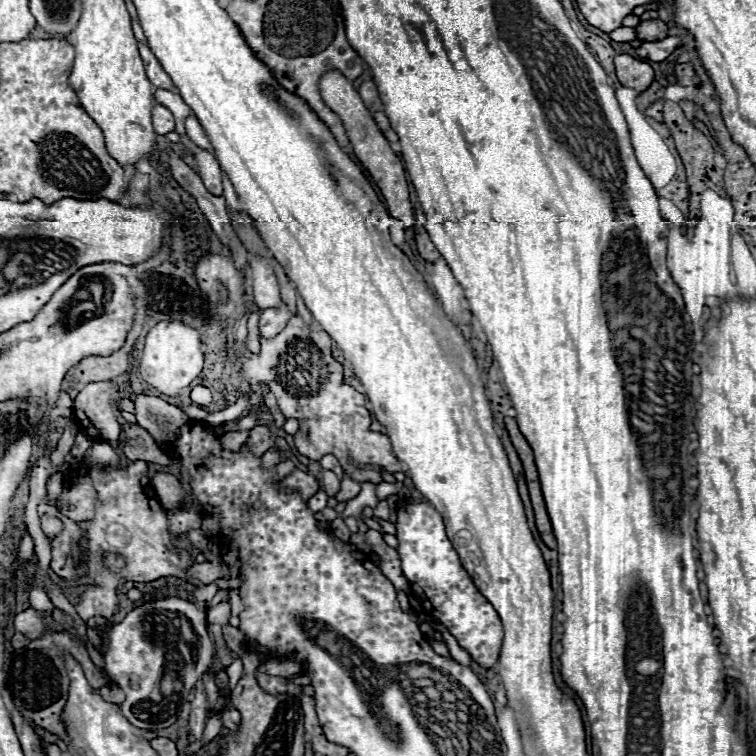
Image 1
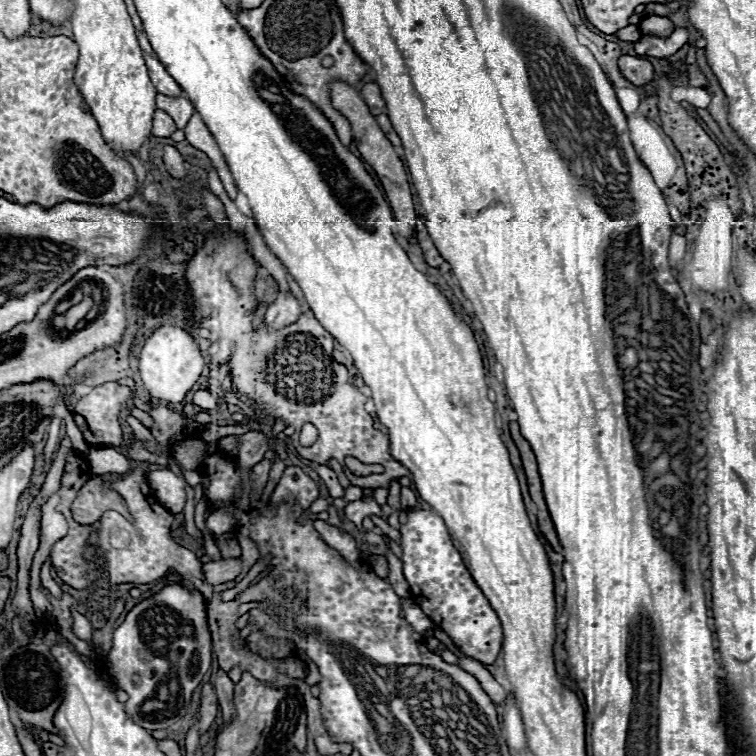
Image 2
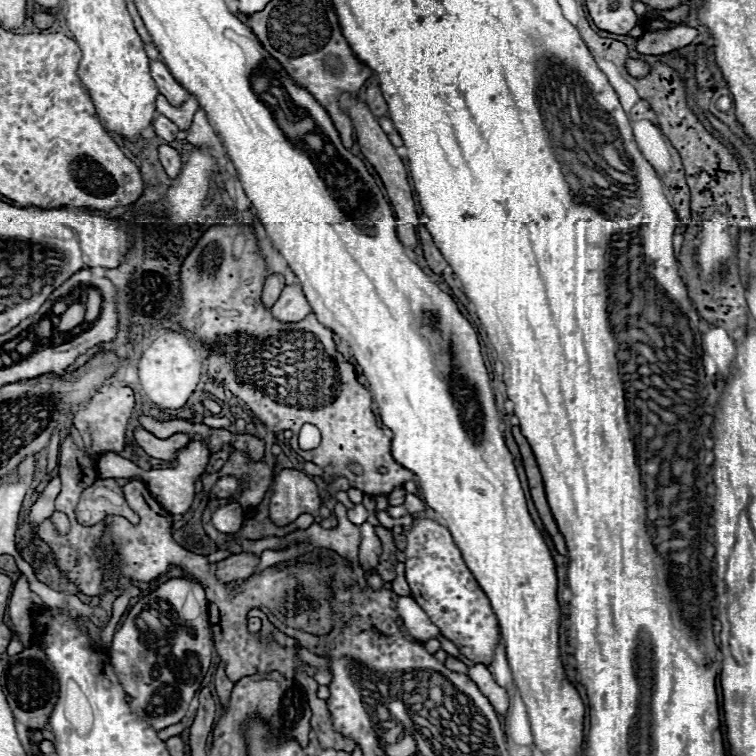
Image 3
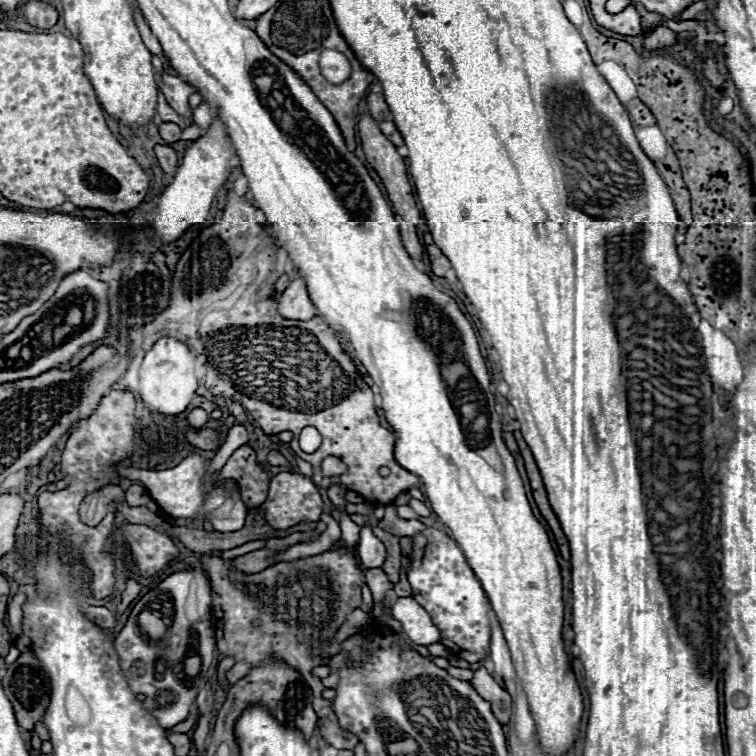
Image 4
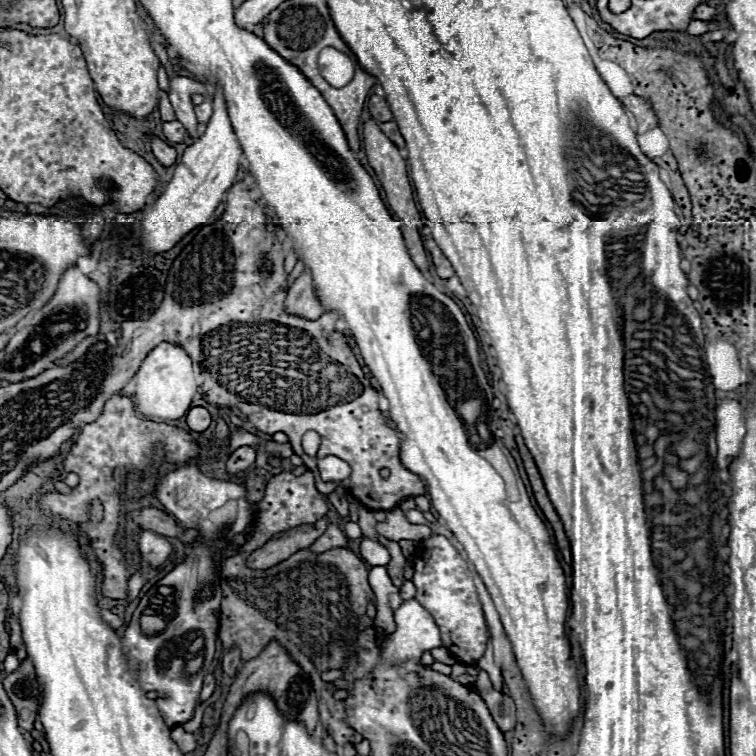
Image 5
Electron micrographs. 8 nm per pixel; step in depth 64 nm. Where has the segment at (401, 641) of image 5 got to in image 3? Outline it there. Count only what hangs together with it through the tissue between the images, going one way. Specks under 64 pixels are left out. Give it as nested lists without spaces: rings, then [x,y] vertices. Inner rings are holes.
[[[402,596],[398,598],[398,616],[402,618],[404,626],[408,628],[408,632],[418,638],[420,642],[426,642],[430,638],[438,636],[438,628],[430,622],[430,618],[426,616],[426,612],[410,598],[410,596]]]

